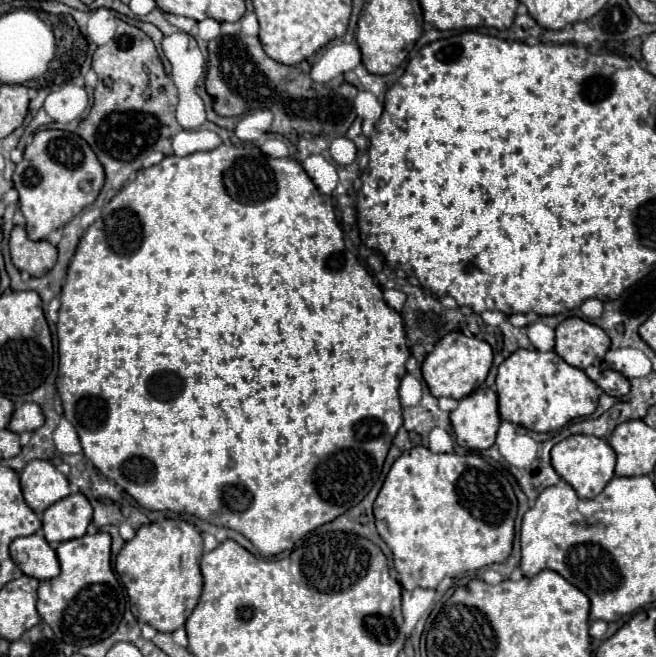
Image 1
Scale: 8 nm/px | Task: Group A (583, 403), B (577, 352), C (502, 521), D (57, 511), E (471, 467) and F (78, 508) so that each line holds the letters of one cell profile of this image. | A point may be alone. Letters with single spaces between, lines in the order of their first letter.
A
B
C E
D F

